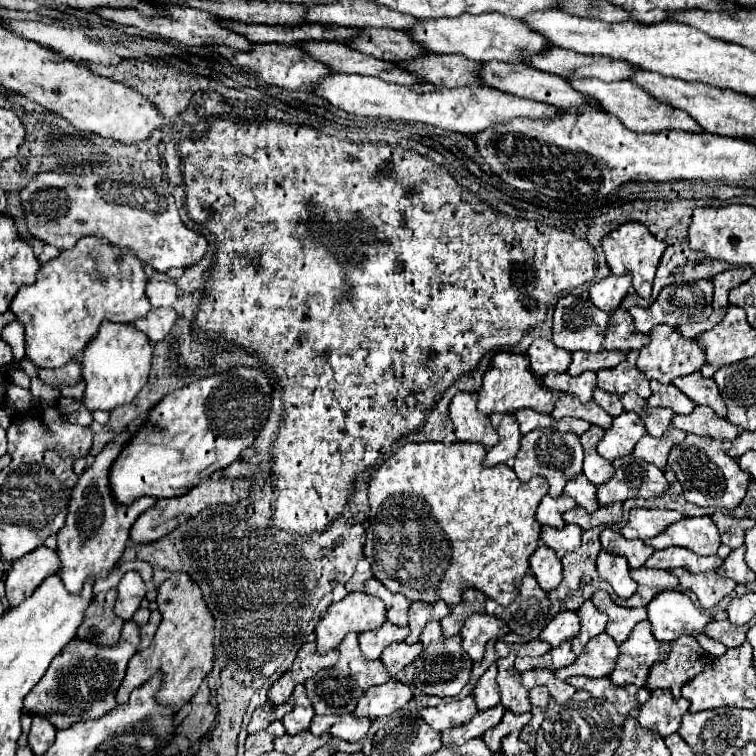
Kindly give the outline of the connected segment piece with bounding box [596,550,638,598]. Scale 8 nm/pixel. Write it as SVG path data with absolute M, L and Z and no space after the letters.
M604 550L598 554L598 574L600 578L604 578L612 588L614 592L620 596L620 598L630 598L636 590L636 582L632 582L630 578L630 568L628 568L628 562L624 556L614 556L614 554L606 554Z

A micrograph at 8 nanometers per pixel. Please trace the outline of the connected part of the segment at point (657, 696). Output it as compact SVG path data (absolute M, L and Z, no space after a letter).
M654 690L648 702L640 708L638 722L644 730L658 732L666 738L678 732L684 712L688 712L688 702L684 698L672 698L670 690Z

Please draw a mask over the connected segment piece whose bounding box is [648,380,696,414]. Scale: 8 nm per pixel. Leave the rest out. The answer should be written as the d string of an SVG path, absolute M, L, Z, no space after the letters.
M652 380L650 388L652 388L652 396L648 398L650 406L670 408L674 410L674 414L690 414L696 408L696 404L692 404L692 400L684 396L684 392L680 392L674 384L660 384Z

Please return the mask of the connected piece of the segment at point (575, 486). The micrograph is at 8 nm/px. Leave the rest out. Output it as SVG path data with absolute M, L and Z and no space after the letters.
M578 474L576 478L572 478L566 488L564 488L564 494L574 498L586 512L594 512L600 504L598 504L598 498L596 498L596 486L590 484L584 474Z

